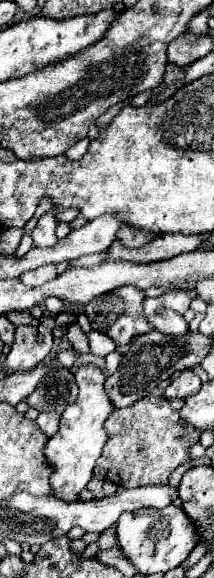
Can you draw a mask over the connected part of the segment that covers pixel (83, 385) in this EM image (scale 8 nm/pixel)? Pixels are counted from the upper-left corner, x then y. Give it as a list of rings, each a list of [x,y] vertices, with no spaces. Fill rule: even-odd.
[[[82,365],[82,367],[76,369],[74,377],[76,377],[76,383],[80,387],[78,399],[76,399],[74,405],[70,405],[62,413],[60,429],[46,445],[46,459],[54,467],[54,473],[50,475],[54,495],[58,499],[66,499],[66,501],[78,501],[80,491],[86,489],[88,481],[92,479],[92,469],[96,465],[96,459],[100,457],[104,443],[108,441],[104,421],[114,411],[114,405],[110,405],[106,391],[104,391],[106,375],[100,367]]]

